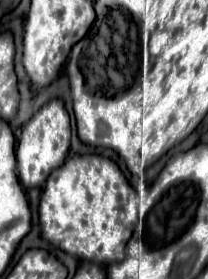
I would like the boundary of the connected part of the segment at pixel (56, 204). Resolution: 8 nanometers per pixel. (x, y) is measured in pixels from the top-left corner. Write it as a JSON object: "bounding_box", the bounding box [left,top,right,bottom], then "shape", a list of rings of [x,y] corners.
{"bounding_box":[38,155,138,263],"shape":[[[68,155],[42,187],[38,215],[42,237],[54,247],[96,263],[124,259],[124,247],[136,225],[138,195],[120,167],[102,155]]]}

